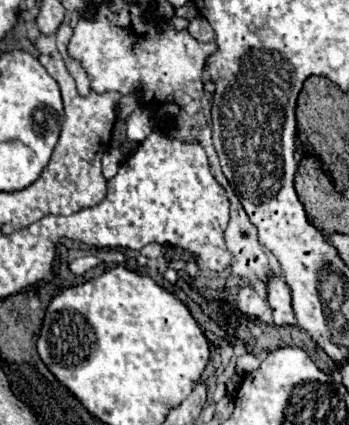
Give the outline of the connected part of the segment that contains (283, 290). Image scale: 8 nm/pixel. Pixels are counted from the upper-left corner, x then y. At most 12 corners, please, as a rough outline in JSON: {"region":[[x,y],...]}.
{"region":[[280,276],[268,282],[274,324],[296,324],[290,288]]}

